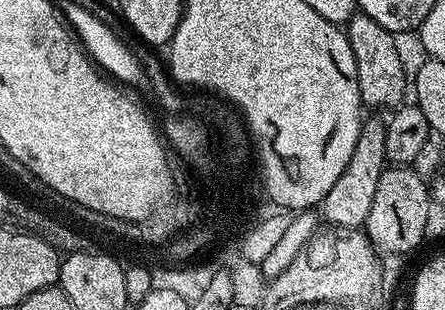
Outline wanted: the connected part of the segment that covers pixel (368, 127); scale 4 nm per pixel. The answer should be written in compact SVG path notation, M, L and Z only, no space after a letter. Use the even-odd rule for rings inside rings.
M374 115L371 119L363 120L362 130L356 139L356 147L352 151L352 159L348 159L348 167L332 183L332 191L323 199L320 212L330 220L331 226L339 229L356 229L365 226L368 211L372 211L372 198L376 195L376 183L380 181L382 170L387 168L388 162L384 151L386 138L386 121L381 116Z

